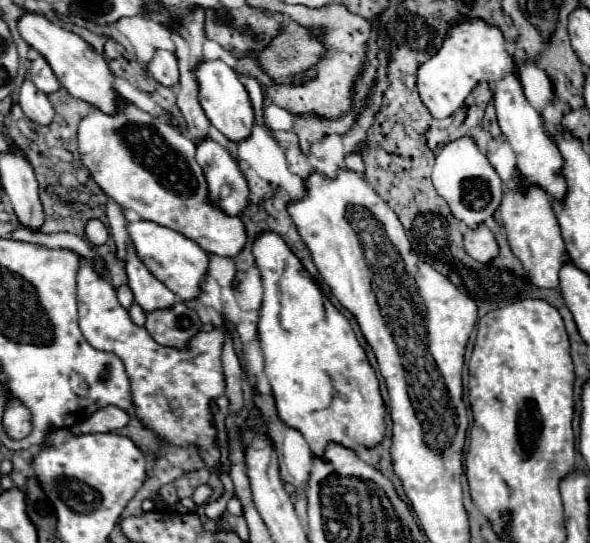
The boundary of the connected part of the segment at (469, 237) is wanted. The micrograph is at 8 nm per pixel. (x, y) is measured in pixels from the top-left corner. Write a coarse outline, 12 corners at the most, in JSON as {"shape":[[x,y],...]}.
{"shape":[[487,225],[465,235],[465,251],[479,263],[499,255]]}

